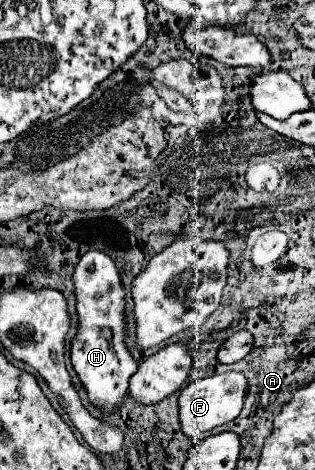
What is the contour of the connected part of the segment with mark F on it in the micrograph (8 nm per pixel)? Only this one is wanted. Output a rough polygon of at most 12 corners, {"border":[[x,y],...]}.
{"border":[[239,372],[189,384],[179,396],[183,434],[235,420],[247,380]]}

